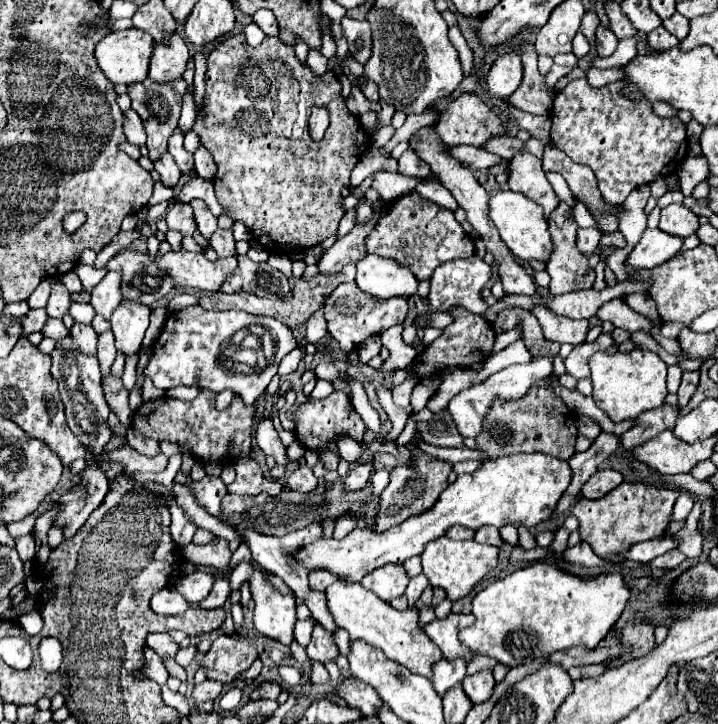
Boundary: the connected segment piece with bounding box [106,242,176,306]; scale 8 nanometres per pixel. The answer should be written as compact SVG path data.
M162 242L156 254L142 254L136 250L118 252L108 264L108 270L120 270L124 274L122 280L122 296L128 300L138 300L142 304L154 304L170 294L176 284L174 280L156 266L156 258L170 252L172 246Z

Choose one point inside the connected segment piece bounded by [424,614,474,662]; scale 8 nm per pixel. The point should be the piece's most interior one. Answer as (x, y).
(444, 633)

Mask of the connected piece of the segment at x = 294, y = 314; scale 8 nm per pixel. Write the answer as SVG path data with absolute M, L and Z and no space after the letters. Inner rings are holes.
M346 264L340 272L336 274L322 274L318 272L314 278L306 280L300 278L294 282L292 286L292 296L284 300L268 300L268 298L258 298L258 296L250 296L248 292L240 292L240 294L224 294L224 292L216 292L216 294L202 294L200 296L200 306L208 308L208 310L244 310L248 314L260 314L260 316L270 316L274 320L280 320L282 324L286 324L290 330L294 330L296 326L302 326L326 300L326 296L342 282L352 282L356 278L356 266L354 264Z

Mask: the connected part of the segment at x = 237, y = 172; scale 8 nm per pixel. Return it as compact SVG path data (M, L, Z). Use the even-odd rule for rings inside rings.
M238 34L218 44L208 58L204 108L192 130L200 136L200 142L210 150L218 166L214 188L220 206L230 212L230 218L242 220L252 236L274 254L306 250L334 236L346 212L342 200L350 188L350 172L360 158L360 120L348 112L340 92L342 86L332 70L320 78L314 76L308 66L296 60L294 48L288 48L274 36L266 36L258 48L250 48L244 34ZM312 106L330 108L326 138L318 142L308 134Z

